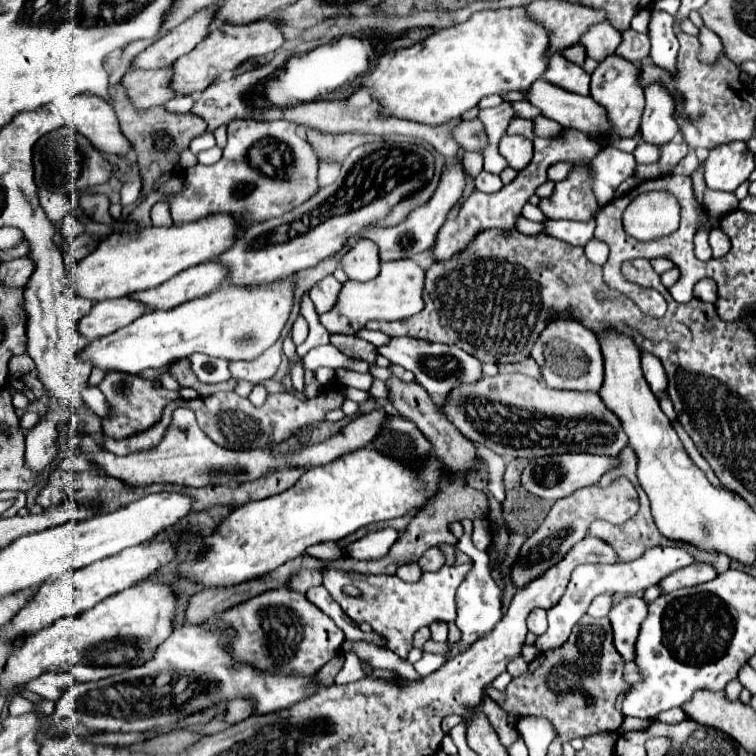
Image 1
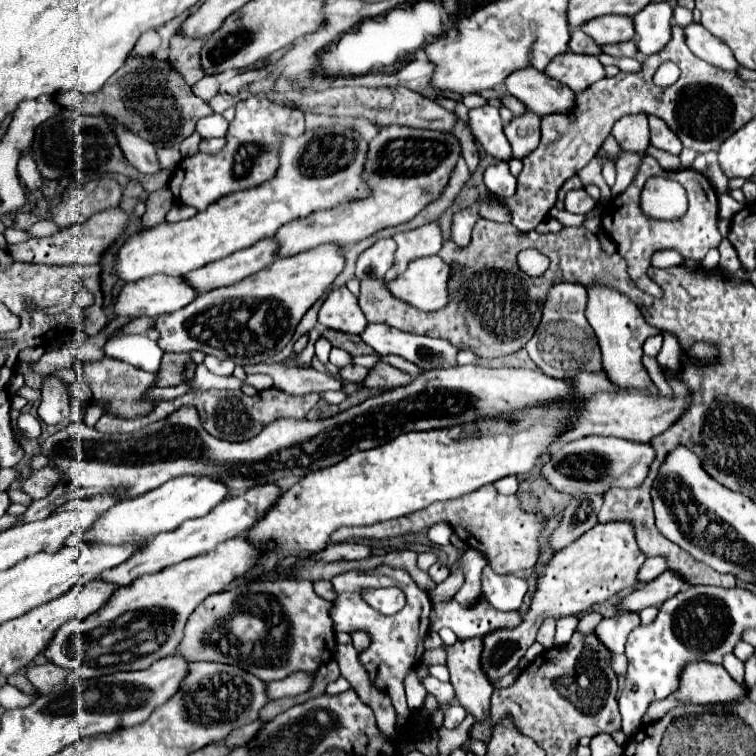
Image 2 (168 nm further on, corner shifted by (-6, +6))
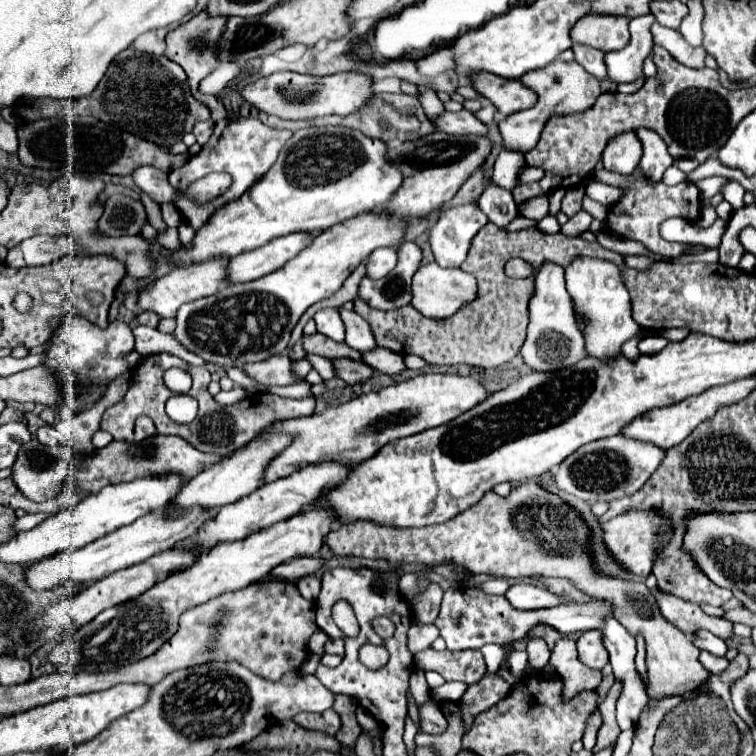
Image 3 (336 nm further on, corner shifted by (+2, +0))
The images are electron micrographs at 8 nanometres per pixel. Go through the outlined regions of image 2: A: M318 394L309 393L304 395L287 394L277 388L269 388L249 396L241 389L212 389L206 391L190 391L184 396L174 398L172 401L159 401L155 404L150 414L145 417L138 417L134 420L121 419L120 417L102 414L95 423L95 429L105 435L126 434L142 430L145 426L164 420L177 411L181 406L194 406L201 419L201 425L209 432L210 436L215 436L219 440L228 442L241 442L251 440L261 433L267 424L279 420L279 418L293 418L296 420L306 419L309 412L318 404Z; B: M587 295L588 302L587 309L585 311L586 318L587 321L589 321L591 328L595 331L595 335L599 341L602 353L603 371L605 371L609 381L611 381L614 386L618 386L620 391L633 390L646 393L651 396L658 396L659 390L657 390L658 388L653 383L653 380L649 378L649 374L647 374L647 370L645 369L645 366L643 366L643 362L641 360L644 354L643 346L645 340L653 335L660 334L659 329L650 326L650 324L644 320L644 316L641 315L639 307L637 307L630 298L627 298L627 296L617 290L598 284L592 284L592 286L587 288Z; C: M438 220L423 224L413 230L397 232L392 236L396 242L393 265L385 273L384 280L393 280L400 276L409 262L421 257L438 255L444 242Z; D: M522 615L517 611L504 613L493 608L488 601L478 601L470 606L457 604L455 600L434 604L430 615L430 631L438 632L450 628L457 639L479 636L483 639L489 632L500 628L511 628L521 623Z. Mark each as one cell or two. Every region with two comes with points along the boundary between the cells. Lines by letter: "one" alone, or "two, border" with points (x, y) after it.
A: one
B: one
C: one
D: one

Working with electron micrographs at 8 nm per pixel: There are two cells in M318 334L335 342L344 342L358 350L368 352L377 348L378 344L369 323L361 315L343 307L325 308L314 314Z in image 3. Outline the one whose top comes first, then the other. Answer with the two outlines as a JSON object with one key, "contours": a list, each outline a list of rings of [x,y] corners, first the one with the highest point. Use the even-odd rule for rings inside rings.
{"contours":[[[[339,307],[338,312],[344,324],[344,341],[348,346],[358,350],[358,353],[377,348],[378,344],[369,323],[361,315],[343,307]]],[[[325,308],[314,314],[318,334],[330,338],[335,342],[344,342],[344,324],[338,309]]]]}

